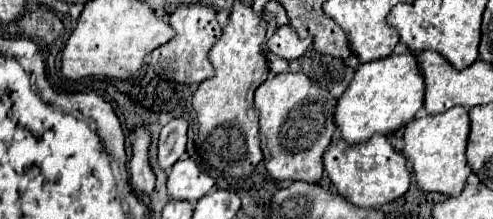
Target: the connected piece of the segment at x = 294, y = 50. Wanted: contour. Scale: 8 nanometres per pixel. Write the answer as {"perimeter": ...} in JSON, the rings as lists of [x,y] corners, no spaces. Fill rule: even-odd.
{"perimeter":[[[290,24],[280,26],[274,36],[268,40],[268,50],[280,58],[286,60],[294,60],[300,58],[302,54],[308,52],[308,48],[312,46],[312,36],[308,38],[298,38],[296,30]]]}

